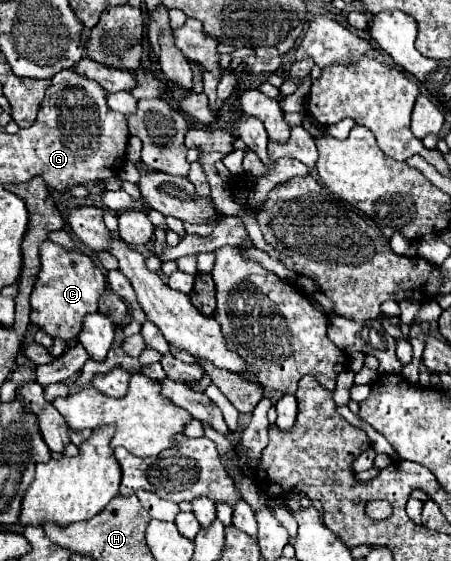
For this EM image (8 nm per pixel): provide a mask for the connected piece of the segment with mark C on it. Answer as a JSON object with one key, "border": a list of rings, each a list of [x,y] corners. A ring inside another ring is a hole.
{"border":[[[53,241],[41,245],[41,271],[33,289],[31,323],[59,339],[73,339],[79,335],[85,315],[97,311],[97,301],[105,291],[105,275],[95,267],[91,257],[83,253],[69,253]]]}

